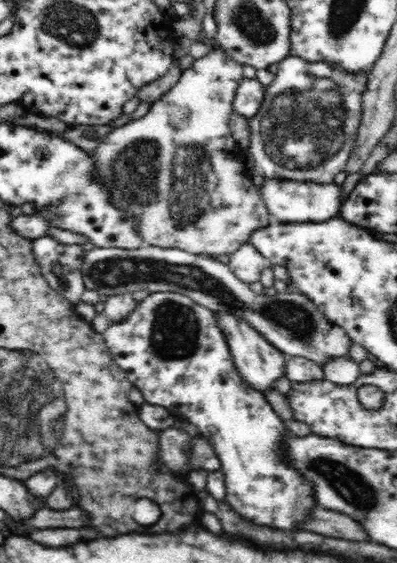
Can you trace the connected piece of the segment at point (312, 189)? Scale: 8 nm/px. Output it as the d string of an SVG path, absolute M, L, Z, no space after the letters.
M266 179L260 195L273 221L282 224L300 224L302 222L326 222L339 217L342 208L342 188L334 183L316 184L314 182L296 182L292 180Z

